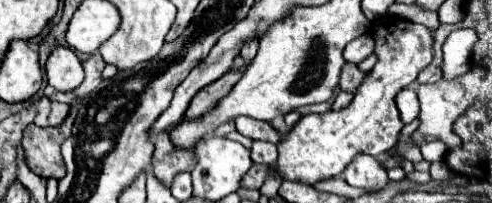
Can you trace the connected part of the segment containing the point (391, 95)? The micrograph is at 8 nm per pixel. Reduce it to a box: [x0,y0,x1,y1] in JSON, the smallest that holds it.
[273,16,433,184]

